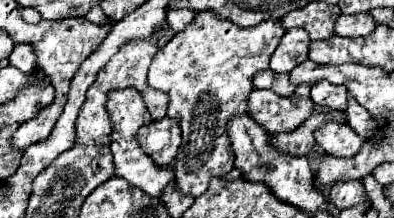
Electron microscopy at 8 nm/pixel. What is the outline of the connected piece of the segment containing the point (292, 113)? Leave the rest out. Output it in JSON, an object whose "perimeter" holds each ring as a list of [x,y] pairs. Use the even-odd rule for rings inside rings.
{"perimeter":[[[253,91],[249,103],[249,115],[263,125],[269,133],[283,133],[297,129],[313,113],[313,101],[309,97],[281,97],[273,91]]]}

